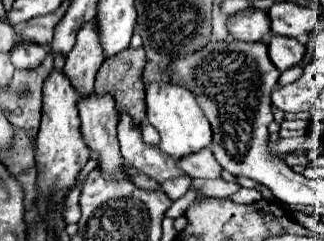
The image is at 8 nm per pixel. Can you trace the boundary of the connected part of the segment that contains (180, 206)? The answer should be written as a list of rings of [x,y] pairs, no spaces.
[[[188,191],[184,197],[180,197],[178,201],[174,201],[172,203],[172,207],[168,209],[168,213],[166,213],[166,217],[180,217],[180,215],[184,215],[184,211],[194,203],[194,197],[196,197],[196,191]]]

